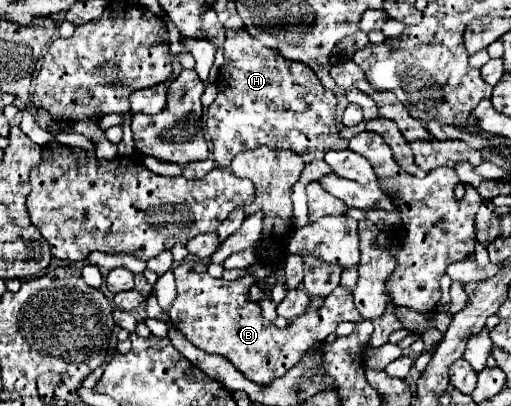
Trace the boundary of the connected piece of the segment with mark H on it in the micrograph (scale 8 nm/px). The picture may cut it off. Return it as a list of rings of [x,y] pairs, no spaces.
[[[246,29],[230,33],[224,43],[224,65],[218,71],[218,97],[208,107],[206,131],[214,145],[214,163],[228,169],[234,155],[268,145],[302,155],[304,163],[324,159],[328,151],[348,147],[336,127],[336,95],[320,83],[316,73],[304,65],[284,59],[278,51],[264,47]]]

